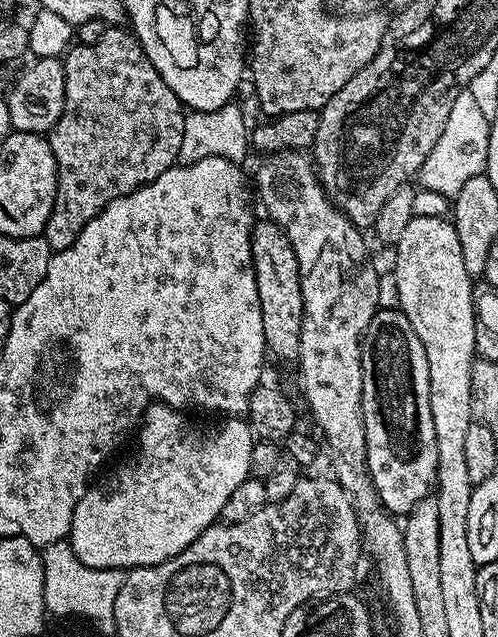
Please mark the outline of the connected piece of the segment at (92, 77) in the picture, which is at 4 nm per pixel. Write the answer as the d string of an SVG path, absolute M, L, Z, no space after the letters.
M106 27L99 42L70 47L63 63L67 82L65 105L59 122L55 122L47 136L57 163L57 193L43 235L53 252L71 247L83 226L87 226L87 222L111 202L139 190L144 184L152 184L159 174L178 163L187 115L187 109L175 90L163 82L159 70L155 70L128 27Z

